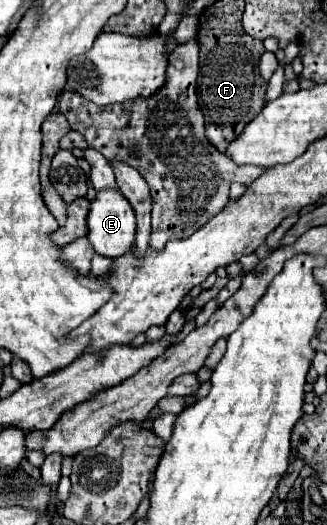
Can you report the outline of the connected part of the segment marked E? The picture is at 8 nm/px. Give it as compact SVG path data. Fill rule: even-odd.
M104 189L98 191L96 199L90 203L90 215L88 215L88 239L94 247L94 251L102 257L116 259L118 255L126 255L130 247L134 247L134 235L136 235L136 217L130 207L130 203L120 195L116 189Z

